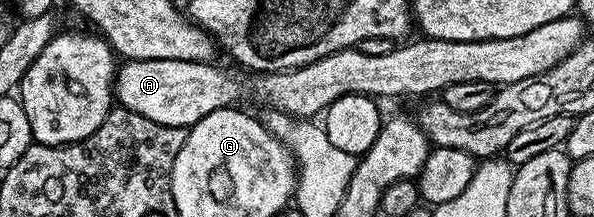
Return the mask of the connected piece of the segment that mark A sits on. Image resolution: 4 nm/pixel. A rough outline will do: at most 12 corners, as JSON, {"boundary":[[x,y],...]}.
{"boundary":[[127,60],[121,107],[189,129],[237,105],[241,82],[216,65]]}

